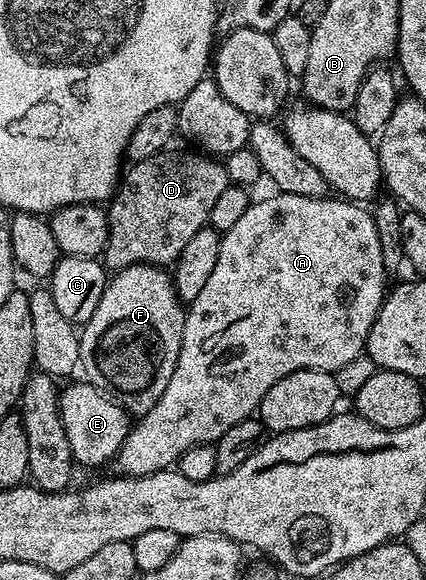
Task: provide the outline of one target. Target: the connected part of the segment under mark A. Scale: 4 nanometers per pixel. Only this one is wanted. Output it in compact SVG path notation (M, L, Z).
M281 192L272 194L271 198L262 198L259 202L258 199L251 201L248 212L244 212L244 216L240 216L240 220L236 220L236 224L232 224L232 228L228 228L222 234L220 257L216 259L216 269L212 271L212 277L204 284L200 296L196 296L196 300L189 303L186 311L178 367L172 372L172 380L168 380L168 388L164 388L164 396L156 400L154 407L147 414L141 415L136 424L131 425L130 435L118 449L116 465L122 469L119 471L123 475L139 478L145 474L154 474L157 470L171 469L177 463L178 457L188 452L188 448L213 444L220 436L224 436L224 432L228 432L228 428L232 428L232 424L240 424L240 420L251 417L264 400L268 388L276 384L276 380L297 370L335 372L360 357L365 351L368 332L380 312L382 299L388 293L388 275L384 268L380 238L377 236L377 228L371 211L365 205L351 202L341 196L313 198L312 196L292 196Z

